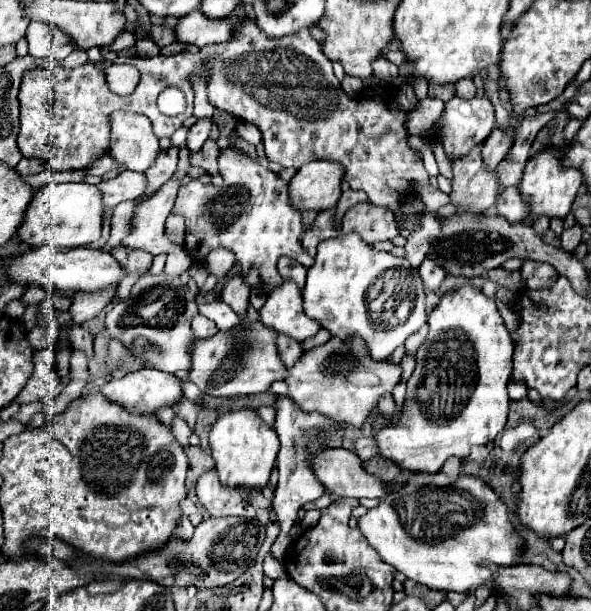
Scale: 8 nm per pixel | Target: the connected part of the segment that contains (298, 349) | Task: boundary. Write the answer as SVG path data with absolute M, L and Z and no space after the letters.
M279 335L277 337L277 347L279 347L279 353L281 353L281 359L287 367L295 365L295 361L303 355L303 347L299 341L287 337L287 335Z

